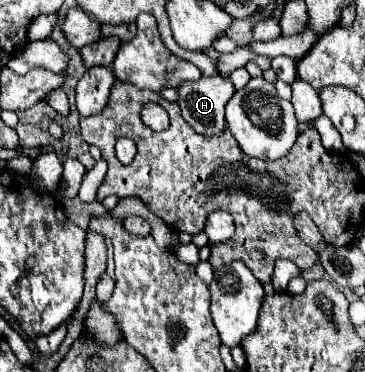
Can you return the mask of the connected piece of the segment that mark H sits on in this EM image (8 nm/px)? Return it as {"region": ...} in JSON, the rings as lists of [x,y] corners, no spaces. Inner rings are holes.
{"region":[[[201,76],[195,82],[183,82],[177,88],[181,116],[197,134],[215,136],[225,128],[225,104],[235,94],[229,78]]]}

